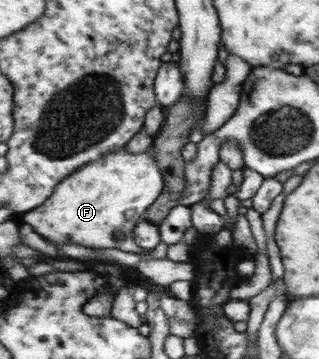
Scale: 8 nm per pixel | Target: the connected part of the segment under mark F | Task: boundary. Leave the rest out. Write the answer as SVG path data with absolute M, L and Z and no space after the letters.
M126 147L121 150L102 155L101 159L85 164L68 178L64 179L54 194L44 203L42 208L35 208L23 216L25 226L34 226L44 238L62 244L62 242L76 242L88 248L120 248L124 252L148 255L152 250L143 249L135 240L133 232L137 224L146 218L147 211L160 198L165 190L165 176L158 166L154 152L130 152Z

